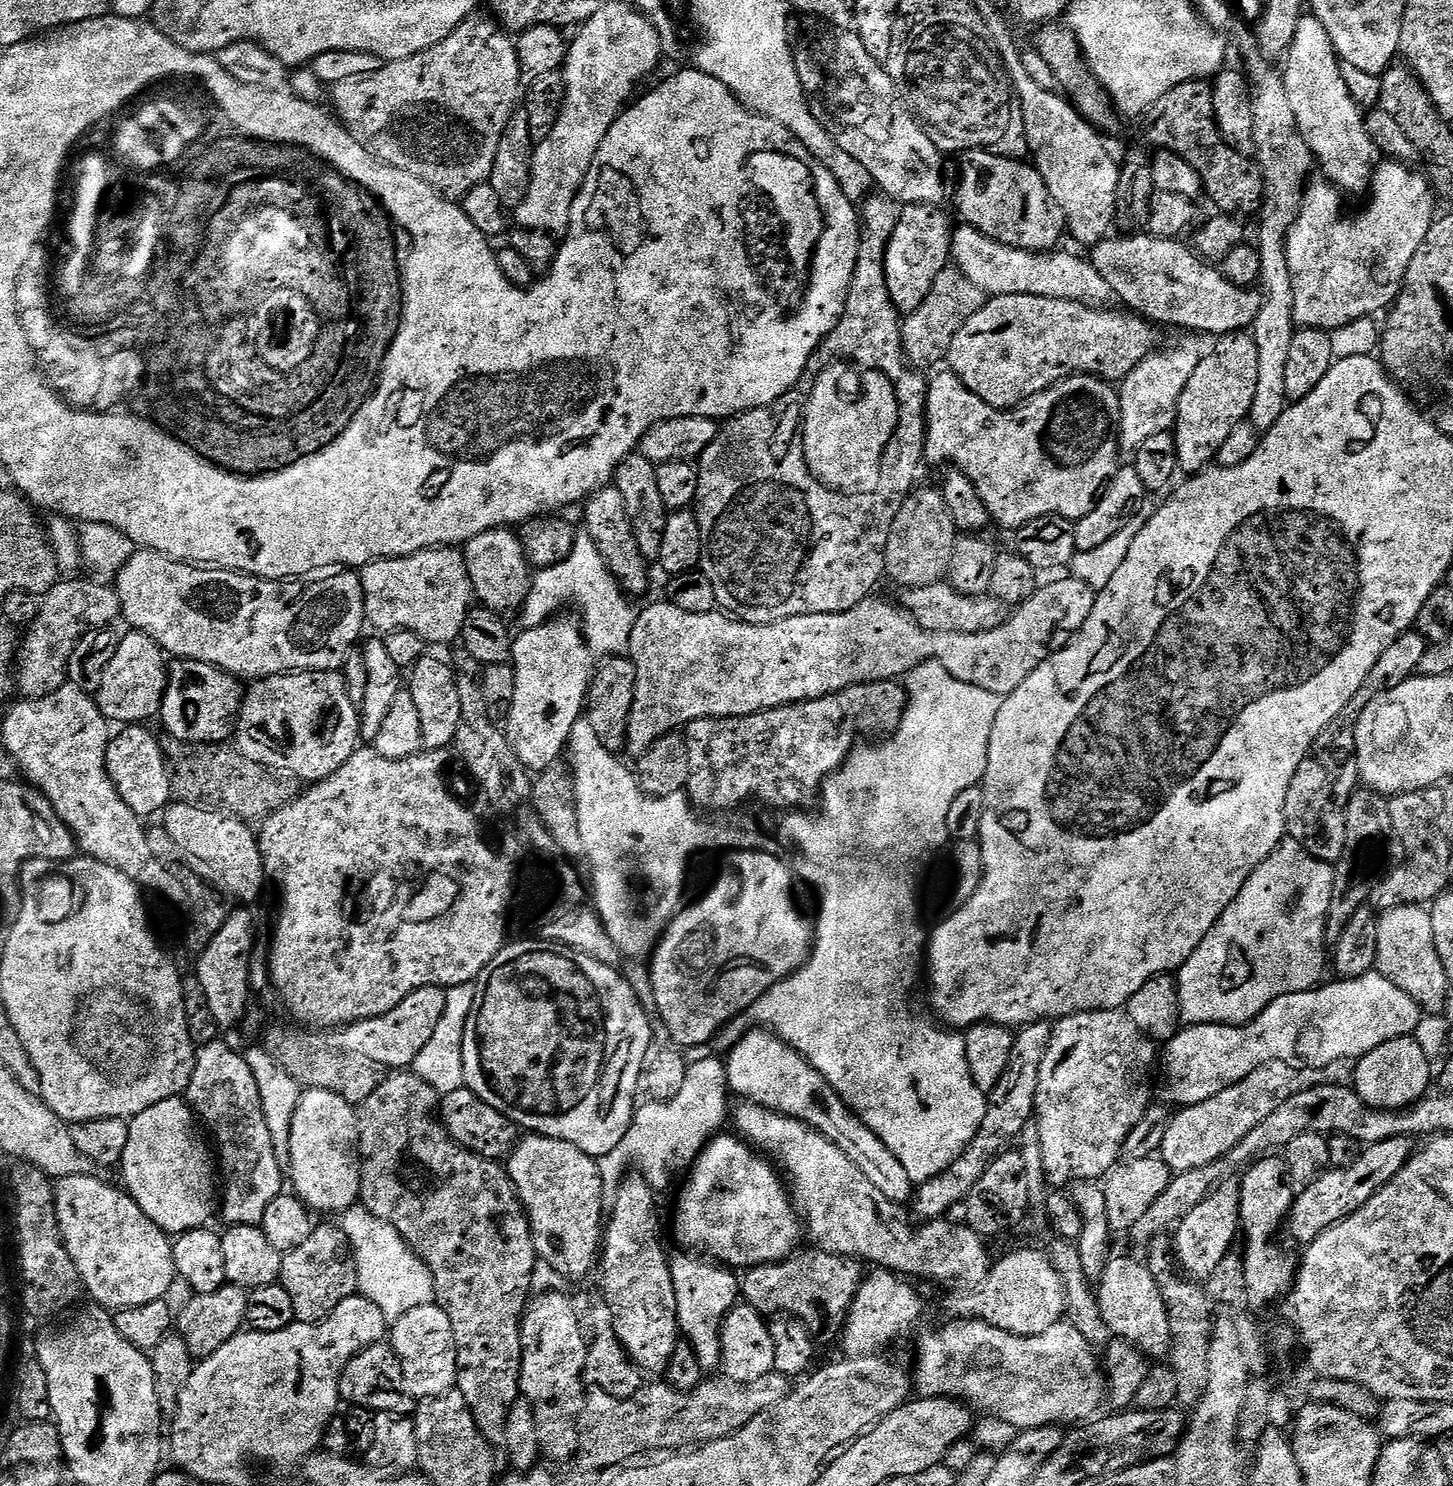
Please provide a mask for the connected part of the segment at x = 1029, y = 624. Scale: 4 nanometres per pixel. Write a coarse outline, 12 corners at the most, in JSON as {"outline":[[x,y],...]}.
{"outline":[[1041,583],[982,634],[869,598],[746,624],[641,611],[626,752],[936,660],[1009,696],[1097,593]]}

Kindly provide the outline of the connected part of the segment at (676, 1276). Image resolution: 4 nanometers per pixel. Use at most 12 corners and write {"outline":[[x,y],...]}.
{"outline":[[671,1261],[680,1335],[719,1361],[742,1280],[716,1262]]}

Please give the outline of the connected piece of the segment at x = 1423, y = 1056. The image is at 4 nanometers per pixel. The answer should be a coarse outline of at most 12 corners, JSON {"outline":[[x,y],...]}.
{"outline":[[1412,1036],[1361,1056],[1356,1093],[1399,1110],[1429,1095],[1434,1068]]}

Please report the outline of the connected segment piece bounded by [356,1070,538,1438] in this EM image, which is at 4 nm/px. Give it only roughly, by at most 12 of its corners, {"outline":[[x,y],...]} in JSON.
{"outline":[[438,1093],[356,1108],[359,1203],[432,1271],[455,1391],[501,1435],[538,1265],[507,1171]]}

